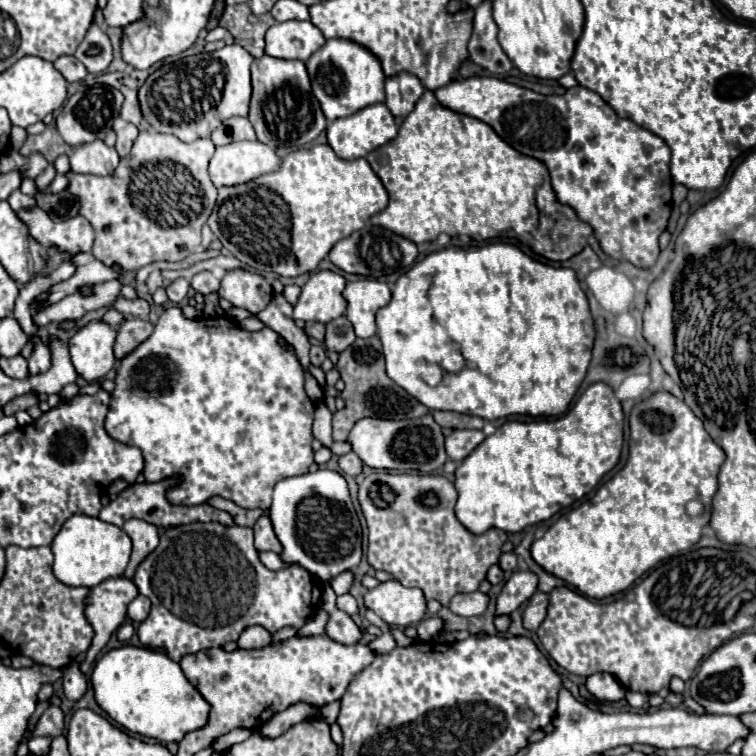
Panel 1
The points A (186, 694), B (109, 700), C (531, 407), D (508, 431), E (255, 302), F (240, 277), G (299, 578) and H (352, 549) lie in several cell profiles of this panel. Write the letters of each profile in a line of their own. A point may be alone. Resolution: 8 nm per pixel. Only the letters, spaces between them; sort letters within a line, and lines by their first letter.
A B
C
D
E F
G
H

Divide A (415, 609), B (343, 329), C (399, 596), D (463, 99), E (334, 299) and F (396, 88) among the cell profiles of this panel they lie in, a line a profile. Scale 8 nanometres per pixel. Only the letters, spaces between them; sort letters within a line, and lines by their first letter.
A C
B
D
E
F

